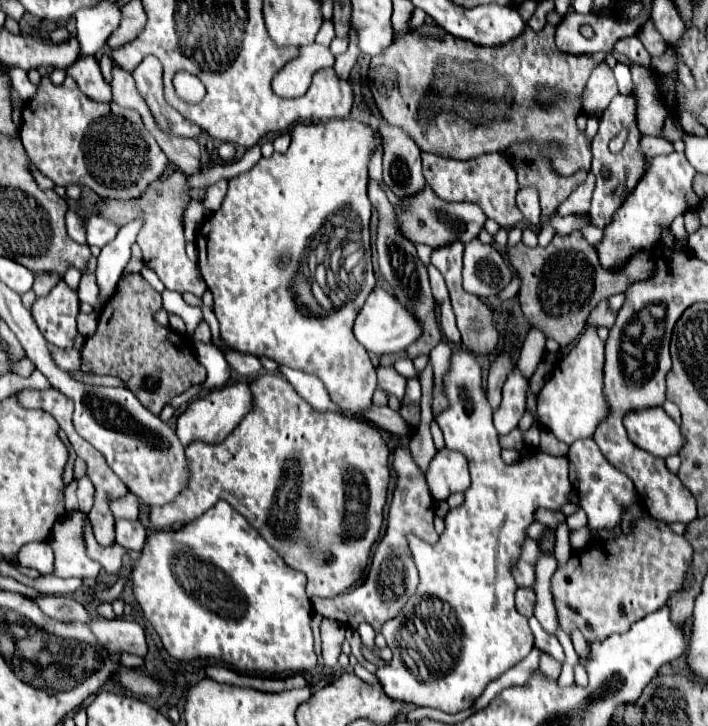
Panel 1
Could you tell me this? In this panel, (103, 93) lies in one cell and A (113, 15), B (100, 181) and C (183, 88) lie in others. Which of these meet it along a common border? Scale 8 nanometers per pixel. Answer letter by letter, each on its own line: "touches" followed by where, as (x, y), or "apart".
A: touches (87, 56)
B: touches (84, 93)
C: apart

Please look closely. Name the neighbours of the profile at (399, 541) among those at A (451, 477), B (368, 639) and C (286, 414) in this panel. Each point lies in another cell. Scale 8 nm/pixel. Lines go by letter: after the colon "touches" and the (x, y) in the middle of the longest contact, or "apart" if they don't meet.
A: touches (428, 489)
B: touches (370, 626)
C: touches (333, 596)

